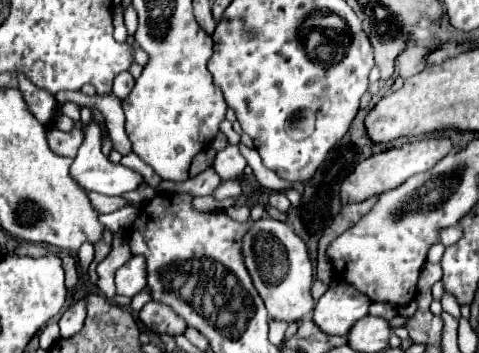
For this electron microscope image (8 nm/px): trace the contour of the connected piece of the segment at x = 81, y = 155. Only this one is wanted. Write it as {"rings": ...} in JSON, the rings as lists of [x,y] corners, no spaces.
{"rings":[[[94,122],[88,126],[70,174],[84,192],[98,192],[106,196],[120,196],[128,190],[134,190],[142,182],[138,172],[120,164],[112,164],[102,154],[101,129]]]}

